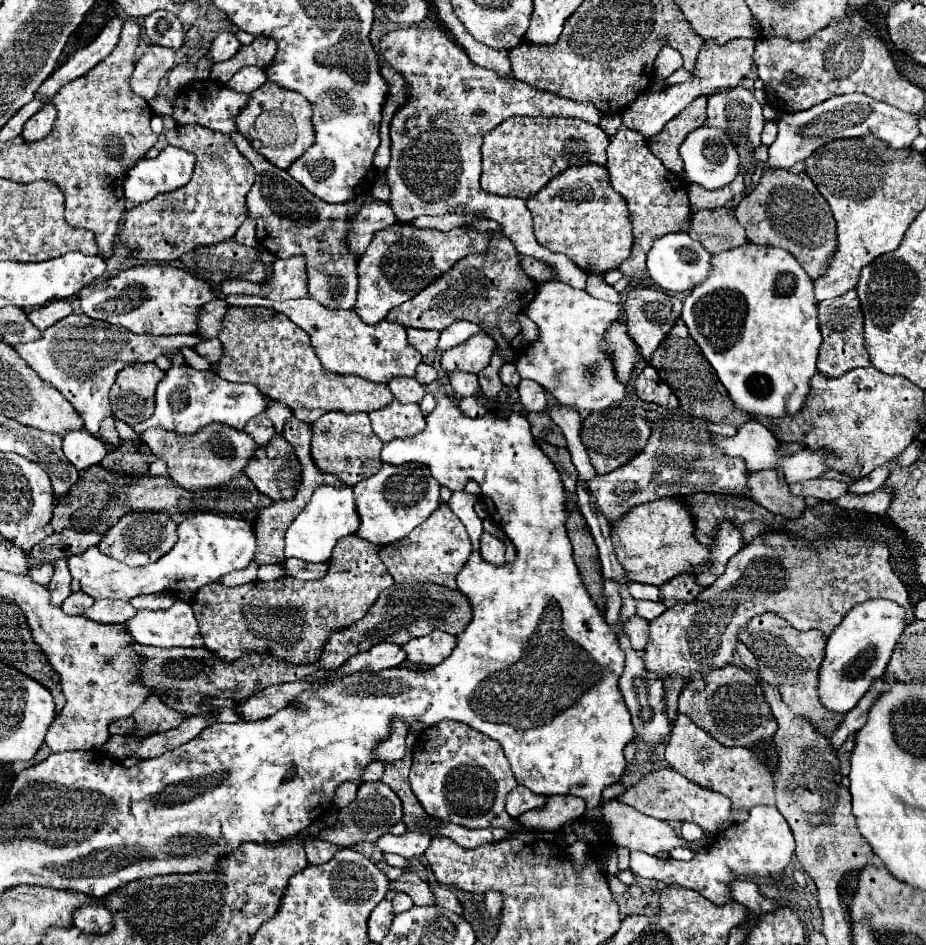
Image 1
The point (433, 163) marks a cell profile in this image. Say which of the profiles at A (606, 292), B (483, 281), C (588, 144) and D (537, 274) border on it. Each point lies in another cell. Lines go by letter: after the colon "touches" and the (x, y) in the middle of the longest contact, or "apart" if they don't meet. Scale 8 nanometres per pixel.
A: touches (586, 280)
B: touches (511, 242)
C: touches (503, 121)
D: touches (540, 261)

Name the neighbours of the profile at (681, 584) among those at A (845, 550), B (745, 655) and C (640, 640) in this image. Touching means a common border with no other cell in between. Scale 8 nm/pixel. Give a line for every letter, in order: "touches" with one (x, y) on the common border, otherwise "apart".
A: touches (687, 603)
B: apart
C: apart

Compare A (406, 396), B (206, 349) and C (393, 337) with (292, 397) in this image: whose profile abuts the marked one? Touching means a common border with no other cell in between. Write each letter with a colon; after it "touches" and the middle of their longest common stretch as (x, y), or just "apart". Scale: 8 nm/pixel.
A: touches (390, 391)
B: touches (223, 350)
C: touches (310, 342)

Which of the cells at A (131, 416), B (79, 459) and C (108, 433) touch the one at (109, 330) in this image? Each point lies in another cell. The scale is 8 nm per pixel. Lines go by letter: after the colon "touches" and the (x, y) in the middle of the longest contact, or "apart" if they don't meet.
A: touches (115, 379)
B: touches (90, 434)
C: touches (100, 424)

